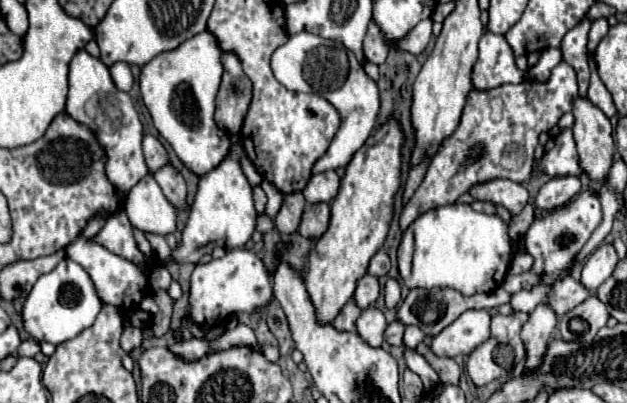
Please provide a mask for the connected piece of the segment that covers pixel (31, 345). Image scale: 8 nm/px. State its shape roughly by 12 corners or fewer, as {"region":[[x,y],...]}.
{"region":[[24,340],[18,356],[36,356],[40,344],[36,340]]}

